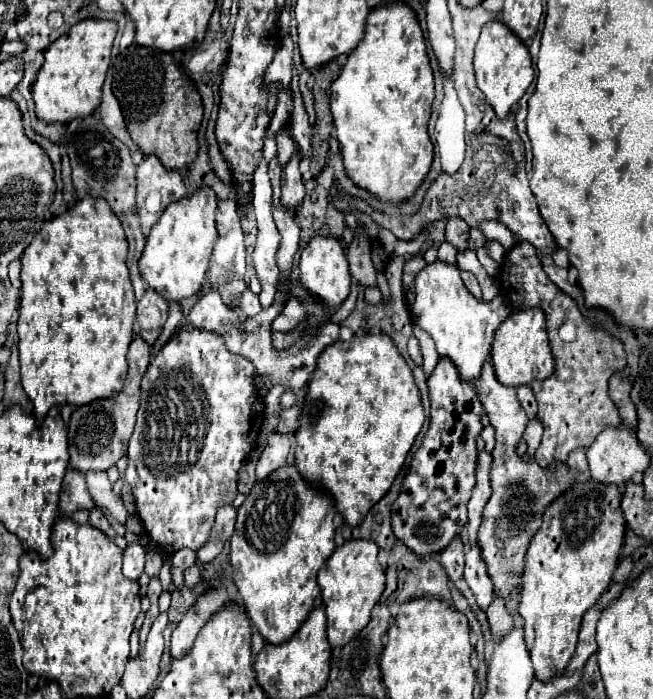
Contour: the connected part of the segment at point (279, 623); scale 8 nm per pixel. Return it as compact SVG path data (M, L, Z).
M282 466L264 482L256 482L244 504L238 508L236 530L230 538L232 578L250 622L256 626L266 642L280 644L290 640L292 634L304 624L304 620L312 612L316 596L320 594L316 574L336 548L332 524L334 514L336 508L332 498L304 482L304 478L296 472L296 466Z

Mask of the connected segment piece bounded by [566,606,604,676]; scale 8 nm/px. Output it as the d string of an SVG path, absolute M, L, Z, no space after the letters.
M592 606L586 614L584 614L584 620L582 620L582 630L580 630L580 638L578 638L578 646L576 646L576 654L572 656L570 660L570 666L566 670L566 674L570 676L572 672L580 670L586 660L598 650L598 644L596 644L596 622L600 618L604 608L598 608L598 606Z

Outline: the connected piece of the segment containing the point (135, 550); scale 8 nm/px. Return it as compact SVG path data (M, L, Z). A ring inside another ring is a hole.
M130 542L124 550L124 576L130 580L138 580L138 576L144 572L144 556L146 548L140 542Z

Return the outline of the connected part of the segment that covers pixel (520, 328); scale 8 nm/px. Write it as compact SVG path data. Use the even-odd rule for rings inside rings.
M540 308L520 310L508 316L498 330L494 332L492 340L492 366L496 372L498 382L506 386L522 386L530 384L532 380L544 380L554 372L554 356L546 336L546 316Z

